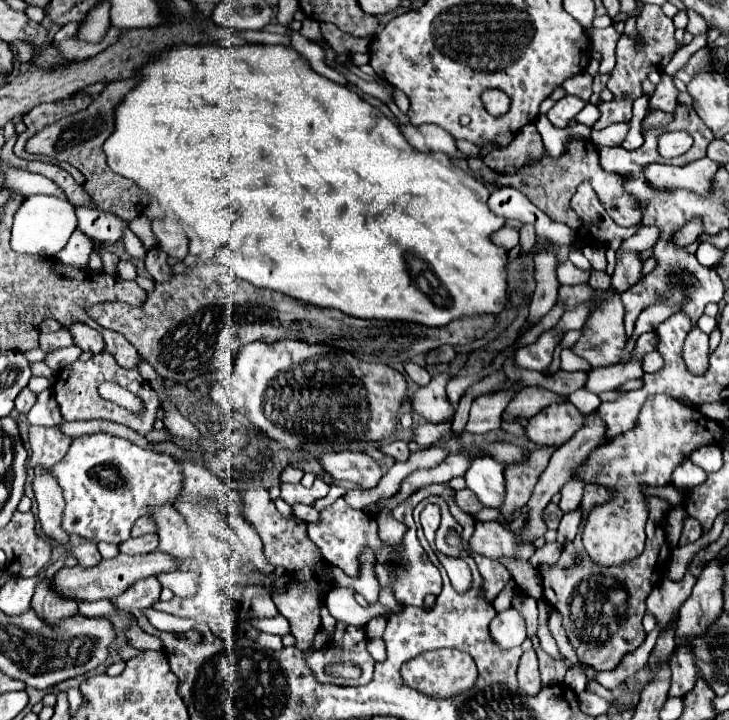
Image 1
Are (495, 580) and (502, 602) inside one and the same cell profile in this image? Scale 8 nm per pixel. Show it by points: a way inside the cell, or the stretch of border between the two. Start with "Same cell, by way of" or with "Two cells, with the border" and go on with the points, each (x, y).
Two cells, with the border (493, 602), (493, 600), (505, 589), (505, 586), (511, 580)

